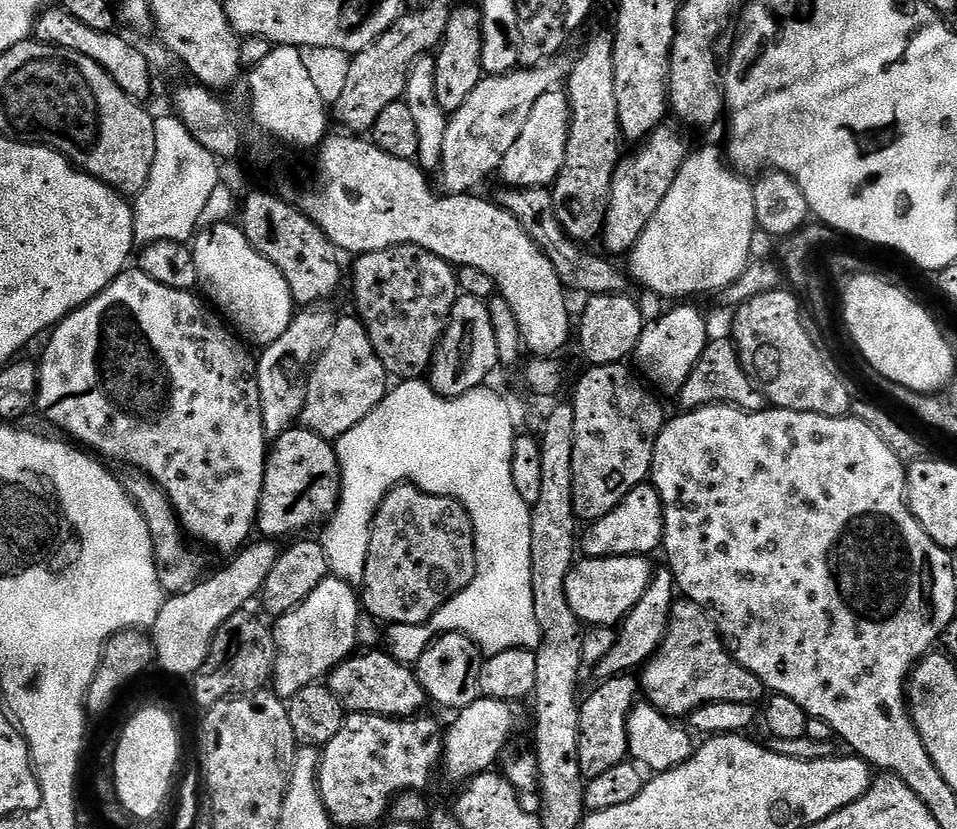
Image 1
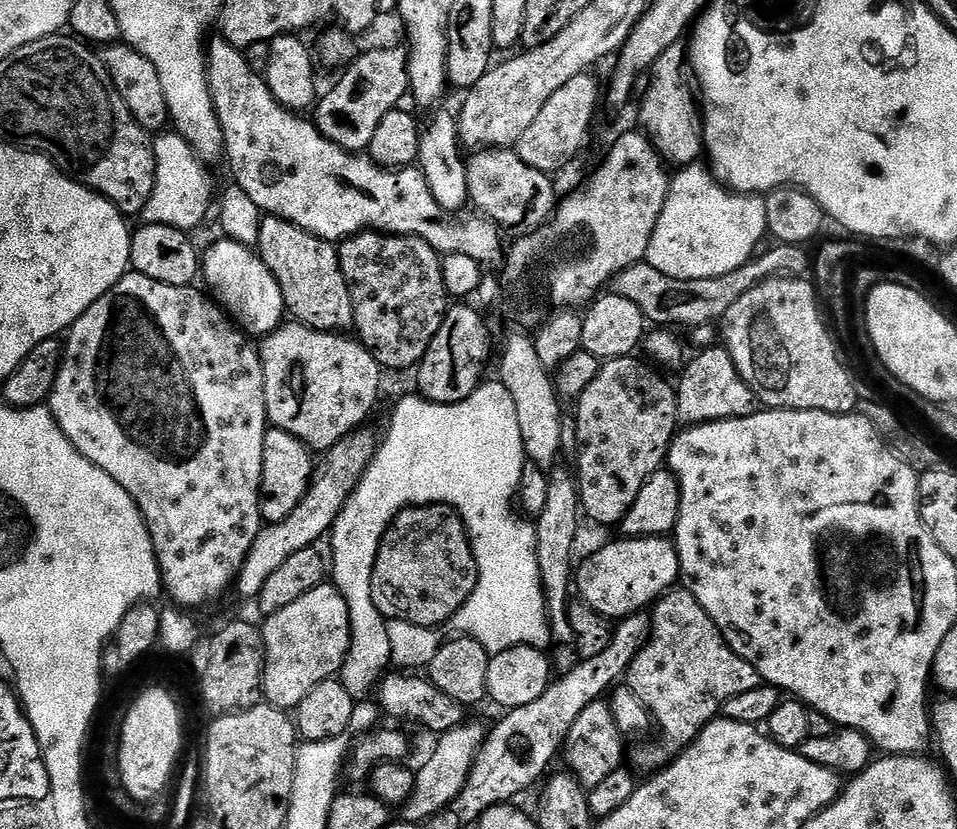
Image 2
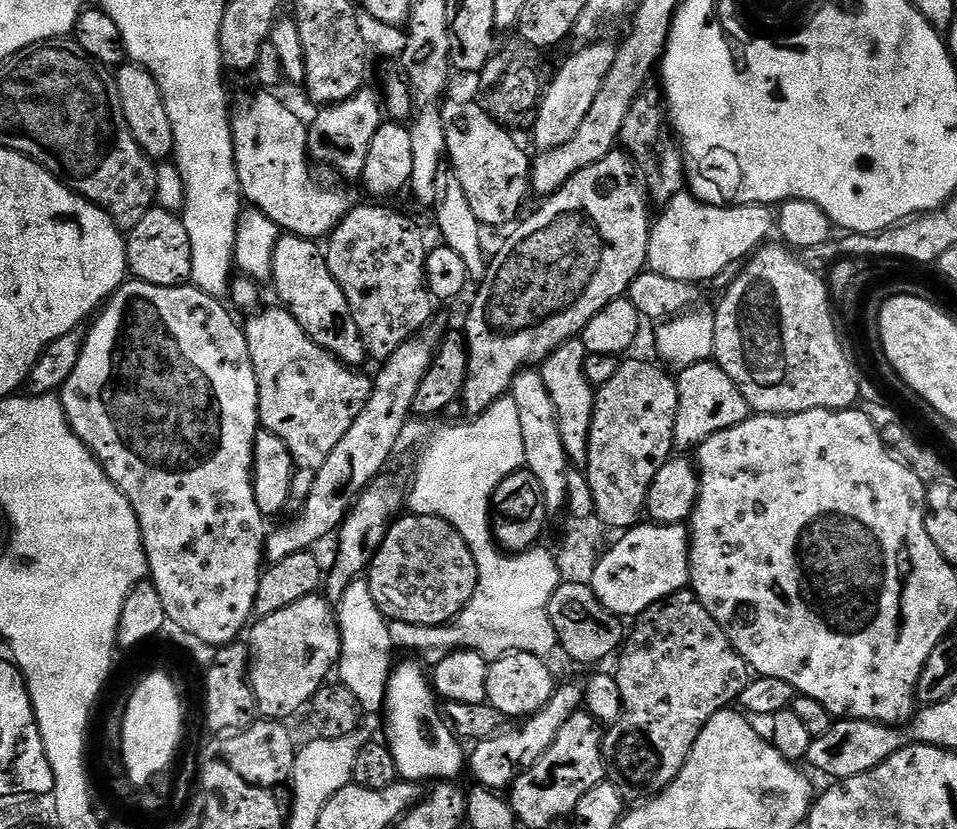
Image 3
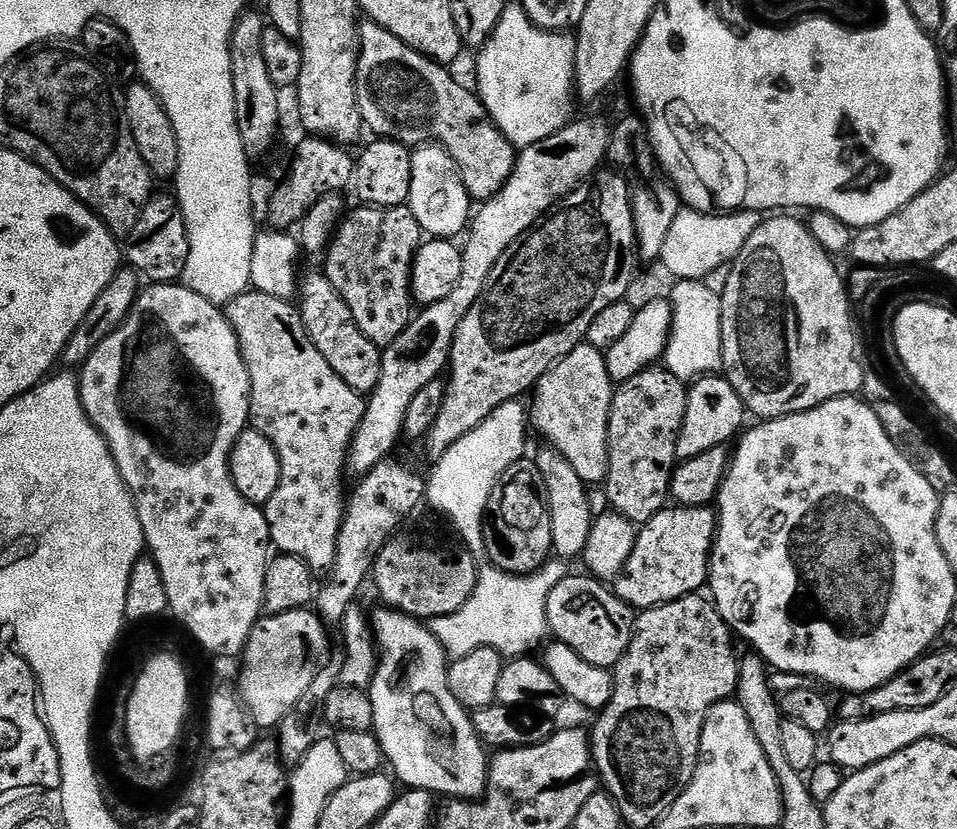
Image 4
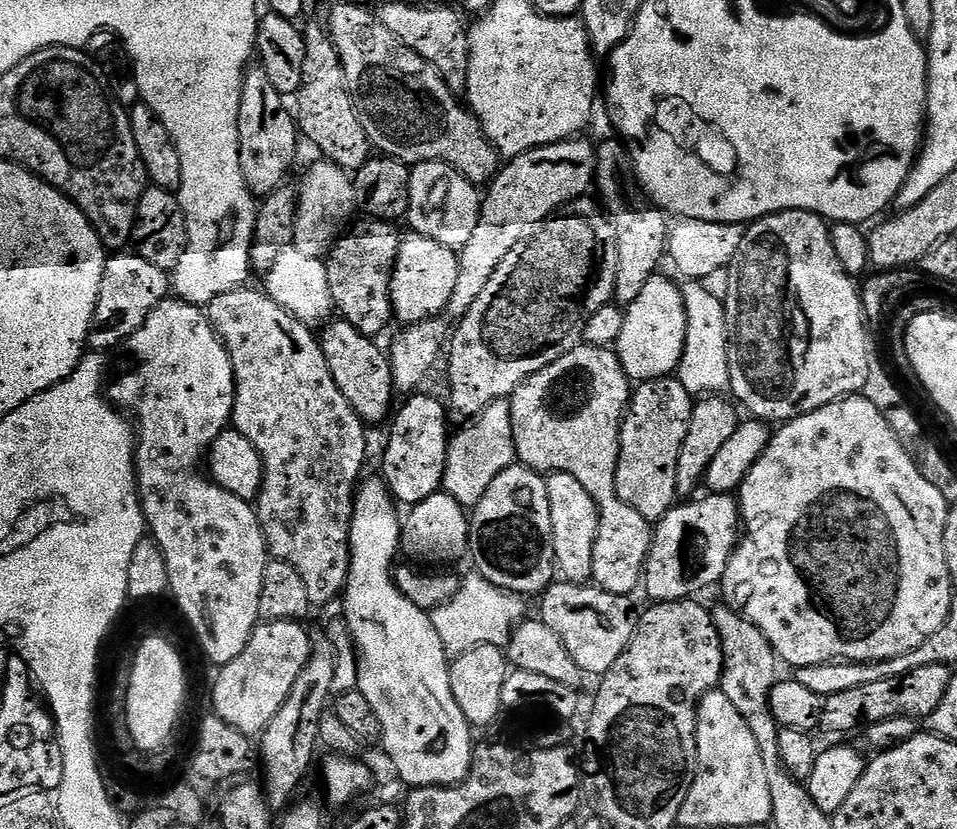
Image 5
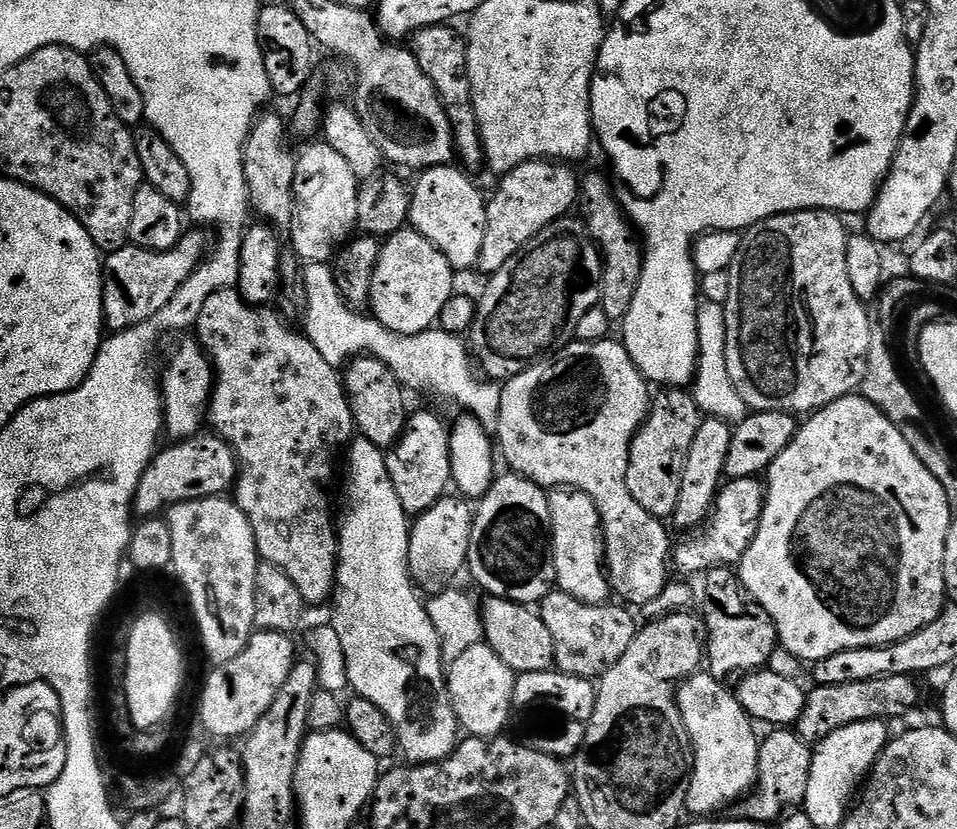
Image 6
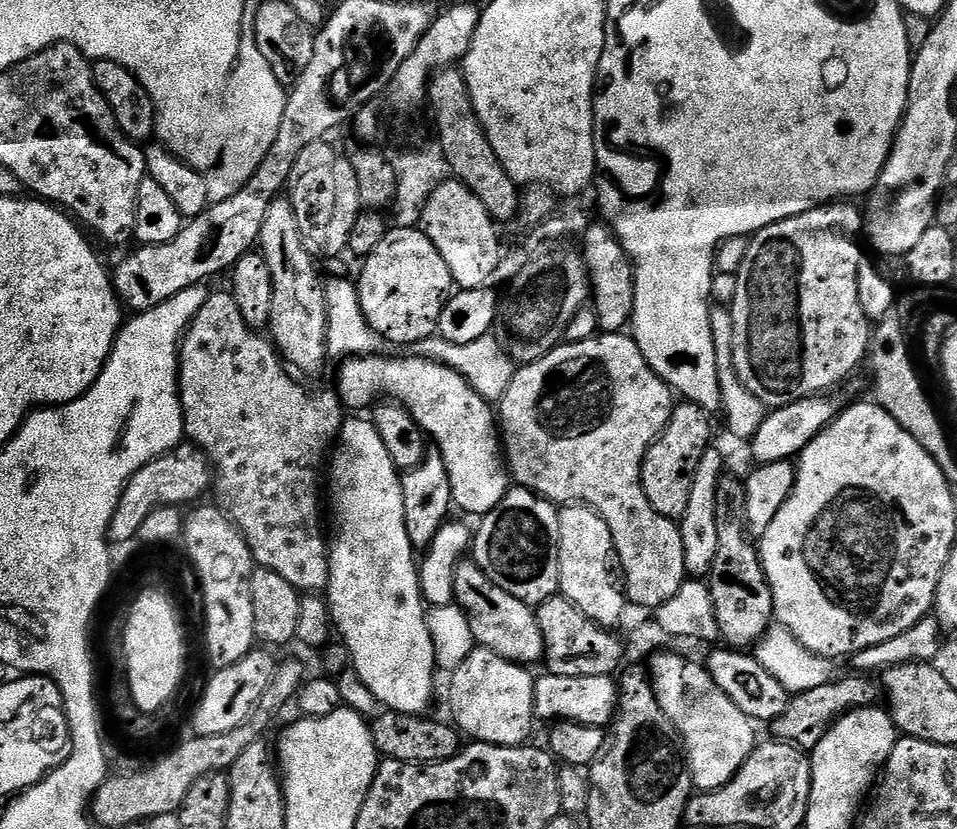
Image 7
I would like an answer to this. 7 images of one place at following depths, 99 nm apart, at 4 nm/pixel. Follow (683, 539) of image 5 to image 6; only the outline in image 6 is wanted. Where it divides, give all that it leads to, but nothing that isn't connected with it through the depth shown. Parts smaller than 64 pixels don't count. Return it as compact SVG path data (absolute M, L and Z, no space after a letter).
M755 476L728 480L716 495L716 507L711 516L698 531L688 534L681 544L674 548L674 568L681 572L681 577L699 577L712 568L739 565L740 559L754 542L764 509L765 485Z

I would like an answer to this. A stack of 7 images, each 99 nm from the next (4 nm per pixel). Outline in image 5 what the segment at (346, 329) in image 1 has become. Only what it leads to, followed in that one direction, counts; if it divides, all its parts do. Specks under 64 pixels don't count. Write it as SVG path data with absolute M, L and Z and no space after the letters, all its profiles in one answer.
M245 286L230 290L226 294L218 294L218 298L214 298L206 305L206 315L210 326L216 331L216 336L224 343L225 350L230 354L230 362L234 370L236 393L230 421L231 427L237 428L250 442L254 442L254 450L258 450L262 458L264 484L260 487L260 495L256 497L254 507L256 516L260 519L262 534L268 544L271 559L286 562L286 566L294 566L294 570L302 574L302 582L306 582L306 594L310 594L310 602L317 609L324 608L335 600L337 603L341 599L344 587L348 584L348 567L352 557L348 550L348 535L352 525L352 505L358 481L361 479L360 471L363 470L364 459L368 456L368 436L364 433L366 425L358 418L358 414L354 414L346 398L342 398L342 390L338 390L338 382L334 382L334 374L330 374L330 366L326 366L326 354L322 354L317 333L278 306L277 302L272 301L264 290L255 292L252 286Z

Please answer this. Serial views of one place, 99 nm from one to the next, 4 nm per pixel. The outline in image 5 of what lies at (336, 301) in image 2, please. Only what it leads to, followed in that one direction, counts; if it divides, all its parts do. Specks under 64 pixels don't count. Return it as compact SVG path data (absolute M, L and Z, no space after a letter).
M342 318L325 323L322 331L318 336L320 349L322 354L326 354L326 366L330 366L330 374L334 374L334 382L338 382L342 398L346 398L354 414L358 414L365 425L380 424L384 419L385 423L394 412L392 399L397 399L398 396L389 353L385 349L383 352L373 337L354 330L354 326L350 326L350 322Z

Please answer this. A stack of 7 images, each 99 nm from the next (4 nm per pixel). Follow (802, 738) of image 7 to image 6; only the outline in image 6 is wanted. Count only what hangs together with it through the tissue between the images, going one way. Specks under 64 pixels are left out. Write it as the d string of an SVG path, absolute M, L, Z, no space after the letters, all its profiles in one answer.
M887 676L886 678L870 678L870 682L846 682L842 686L816 686L805 695L804 709L796 720L794 731L807 744L821 744L834 730L842 730L842 726L850 726L854 722L867 720L883 720L893 722L899 716L912 712L920 700L920 688L917 681L910 676Z

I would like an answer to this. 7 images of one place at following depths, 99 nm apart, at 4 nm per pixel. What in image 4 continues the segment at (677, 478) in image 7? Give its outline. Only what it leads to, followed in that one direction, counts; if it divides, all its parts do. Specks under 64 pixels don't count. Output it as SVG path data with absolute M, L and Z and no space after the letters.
M653 366L634 374L625 384L612 393L610 418L608 419L608 477L602 491L608 495L607 507L637 526L643 526L666 507L672 491L672 473L678 463L678 434L682 430L682 418L686 418L688 388L685 381L674 378L667 368Z

